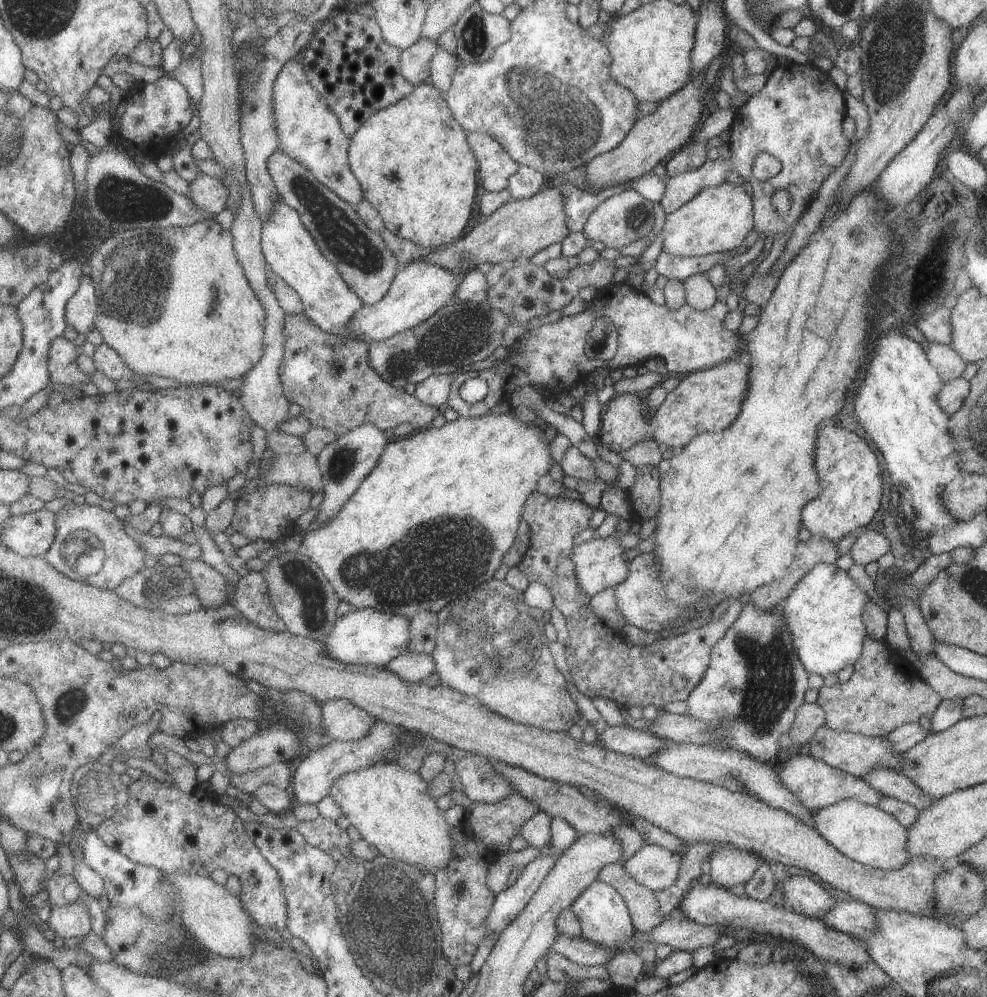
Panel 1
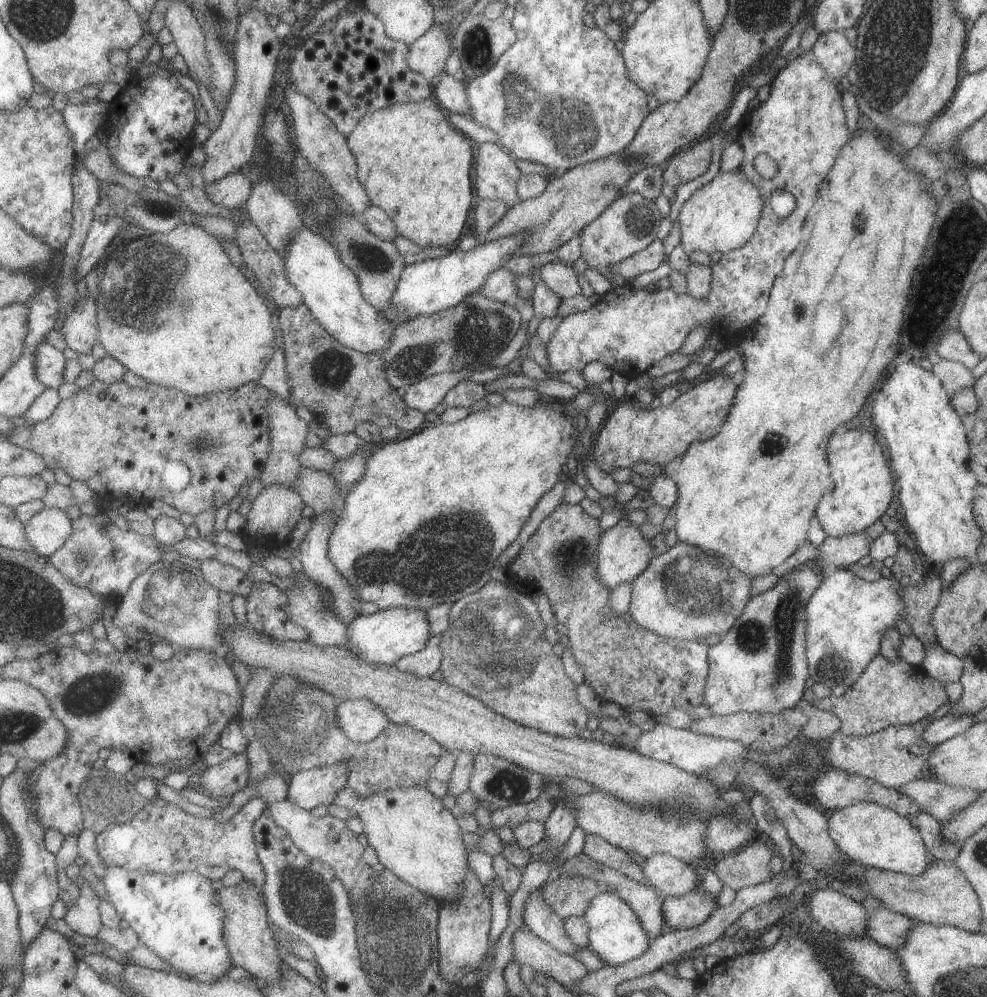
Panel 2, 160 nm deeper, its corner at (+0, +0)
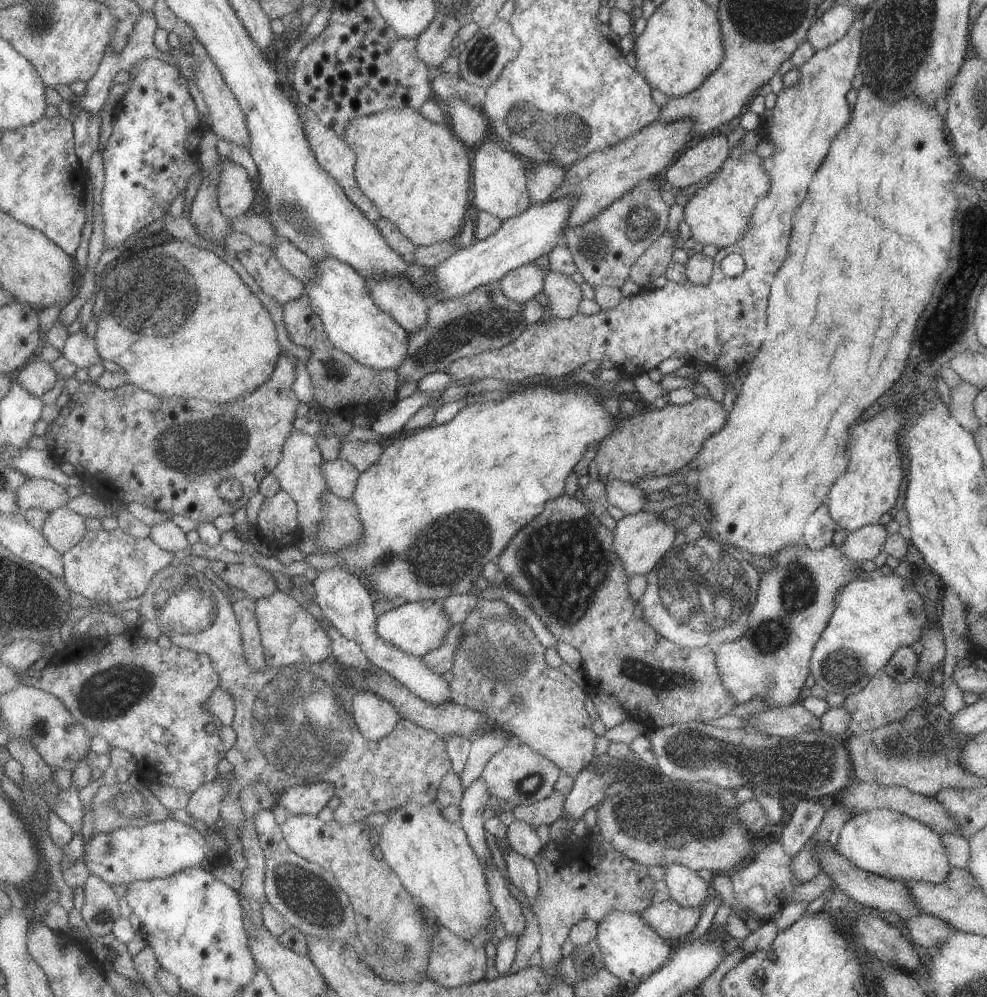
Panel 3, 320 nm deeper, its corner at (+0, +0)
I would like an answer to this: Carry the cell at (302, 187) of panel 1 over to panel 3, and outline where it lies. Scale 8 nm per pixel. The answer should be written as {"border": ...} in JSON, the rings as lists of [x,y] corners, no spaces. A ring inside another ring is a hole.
{"border":[[[407,279],[370,281],[369,290],[380,310],[391,314],[407,333],[416,334],[429,321],[429,303]]]}

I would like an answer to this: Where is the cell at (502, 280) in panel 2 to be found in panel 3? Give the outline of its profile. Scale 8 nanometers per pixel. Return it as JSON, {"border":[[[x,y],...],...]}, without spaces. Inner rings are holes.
{"border":[[[534,261],[505,274],[500,286],[510,300],[524,304],[543,291],[547,272]]]}

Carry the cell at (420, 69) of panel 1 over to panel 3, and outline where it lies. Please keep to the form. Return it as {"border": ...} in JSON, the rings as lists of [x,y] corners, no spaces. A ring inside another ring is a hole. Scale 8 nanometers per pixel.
{"border":[[[437,12],[434,20],[417,36],[417,53],[430,67],[440,67],[458,48],[457,32],[462,20],[456,16]]]}

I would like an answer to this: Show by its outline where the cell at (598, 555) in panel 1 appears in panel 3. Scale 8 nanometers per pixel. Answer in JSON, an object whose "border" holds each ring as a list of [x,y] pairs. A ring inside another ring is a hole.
{"border":[[[640,511],[635,515],[624,515],[616,524],[616,529],[613,530],[614,550],[623,562],[625,571],[629,577],[634,574],[647,575],[657,564],[658,561],[674,547],[674,538],[677,532],[673,522],[666,522],[661,517],[660,512]]]}

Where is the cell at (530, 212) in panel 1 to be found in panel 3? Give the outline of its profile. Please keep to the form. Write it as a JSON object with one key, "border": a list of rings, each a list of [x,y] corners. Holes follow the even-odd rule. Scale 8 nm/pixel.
{"border":[[[689,118],[675,120],[669,123],[663,123],[662,121],[654,121],[652,124],[645,126],[644,128],[640,129],[640,132],[636,134],[627,136],[625,139],[619,140],[616,144],[612,146],[606,147],[604,150],[599,150],[593,153],[590,153],[588,156],[585,156],[583,159],[577,160],[572,166],[567,168],[566,178],[565,181],[555,190],[555,193],[552,194],[550,199],[557,199],[566,195],[576,195],[577,196],[577,203],[573,206],[571,215],[568,217],[567,226],[568,227],[575,227],[576,225],[581,225],[585,223],[589,218],[592,218],[596,213],[599,213],[602,209],[608,208],[609,204],[612,204],[615,200],[618,200],[621,196],[628,194],[640,181],[653,179],[655,178],[656,174],[660,174],[664,168],[670,166],[672,162],[674,162],[674,158],[676,158],[676,154],[682,150],[683,146],[686,146],[686,142],[690,141],[693,138],[693,120]]]}

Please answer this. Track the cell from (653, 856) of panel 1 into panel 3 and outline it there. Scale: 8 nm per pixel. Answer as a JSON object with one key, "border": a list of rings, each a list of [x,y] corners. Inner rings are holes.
{"border":[[[671,864],[666,869],[664,880],[671,899],[683,907],[700,907],[710,900],[710,883],[686,865]]]}

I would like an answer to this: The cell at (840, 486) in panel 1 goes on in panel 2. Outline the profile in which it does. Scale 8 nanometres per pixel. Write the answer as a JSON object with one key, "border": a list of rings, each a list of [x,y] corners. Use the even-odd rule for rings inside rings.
{"border":[[[872,428],[870,432],[862,432],[862,429],[848,430],[830,438],[828,460],[835,485],[831,492],[819,500],[815,514],[828,537],[864,531],[888,510],[890,502],[894,500],[895,478],[882,449],[876,436],[872,434]]]}

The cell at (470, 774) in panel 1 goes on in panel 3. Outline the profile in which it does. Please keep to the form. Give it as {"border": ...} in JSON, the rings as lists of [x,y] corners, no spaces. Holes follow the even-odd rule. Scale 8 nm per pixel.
{"border":[[[512,737],[510,744],[491,758],[480,778],[487,784],[491,796],[512,802],[515,806],[530,806],[555,791],[554,784],[560,775],[563,775],[563,772],[556,764]]]}

